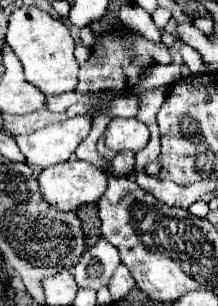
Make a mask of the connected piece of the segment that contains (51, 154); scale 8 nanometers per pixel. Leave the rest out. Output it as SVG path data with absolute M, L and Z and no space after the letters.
M76 116L36 130L28 136L16 136L16 144L30 166L46 170L48 166L68 162L78 144L88 136L90 126L90 116Z

